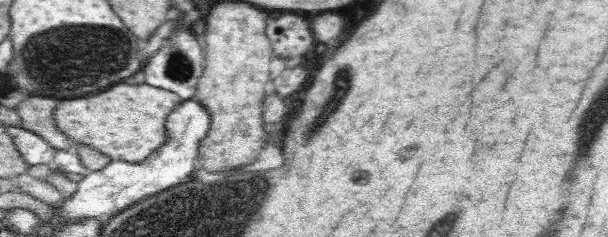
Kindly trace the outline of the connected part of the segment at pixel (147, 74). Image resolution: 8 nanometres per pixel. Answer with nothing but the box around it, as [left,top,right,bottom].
[142,26,205,101]

